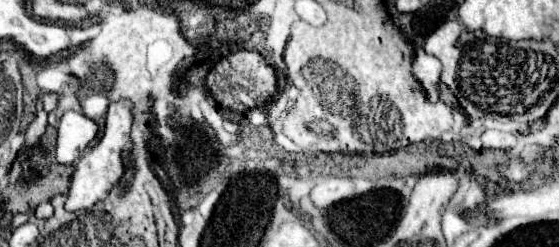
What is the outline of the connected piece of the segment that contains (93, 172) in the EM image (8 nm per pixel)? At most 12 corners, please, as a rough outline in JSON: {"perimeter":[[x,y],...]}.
{"perimeter":[[133,102],[109,104],[99,144],[75,166],[65,210],[89,210],[123,176]]}

